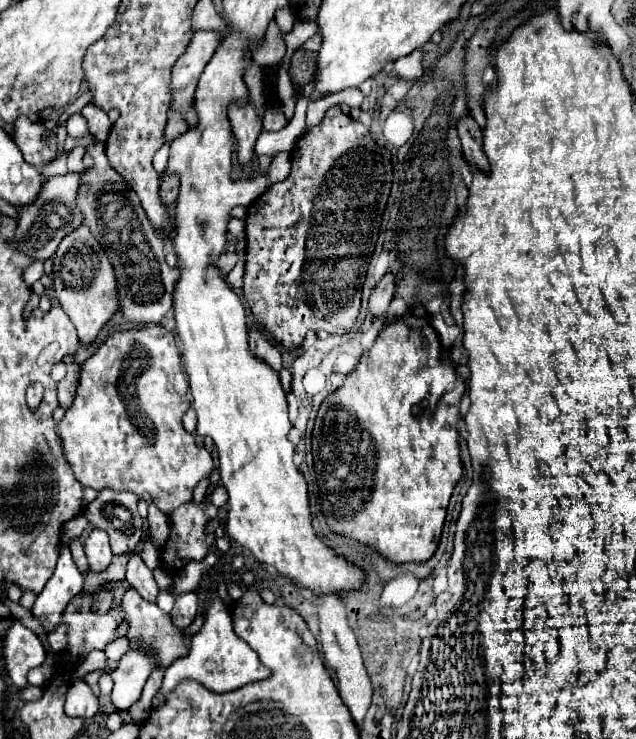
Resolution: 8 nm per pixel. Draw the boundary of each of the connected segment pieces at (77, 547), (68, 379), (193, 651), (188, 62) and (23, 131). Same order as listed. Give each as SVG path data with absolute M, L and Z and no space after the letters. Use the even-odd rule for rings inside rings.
M80 538L72 540L72 544L70 544L70 552L72 552L74 564L78 566L78 570L80 570L82 574L86 574L86 572L88 572L88 562L86 562L86 556L84 556L84 548L82 548L82 542L80 542Z
M72 362L72 364L68 364L66 376L58 382L58 402L60 402L60 406L64 406L64 408L70 406L70 402L76 396L78 380L80 380L80 364Z
M214 594L212 600L210 600L210 608L208 608L204 626L190 640L190 654L176 660L172 666L166 668L160 694L172 690L178 682L188 680L188 678L202 682L212 692L230 692L230 690L246 686L248 682L256 682L256 680L268 678L270 675L271 671L260 664L258 656L250 650L250 646L244 644L234 634L232 618L230 618L228 610L224 608L222 600Z
M214 30L196 32L186 52L176 60L172 68L172 90L174 90L172 110L184 114L190 127L198 122L196 112L192 108L196 82L200 78L200 70L204 70L208 58L212 58L212 54L216 52L216 42L220 42L220 32Z
M18 118L14 124L14 132L14 142L28 164L40 166L58 158L56 132L46 128L44 124L32 122L28 118Z

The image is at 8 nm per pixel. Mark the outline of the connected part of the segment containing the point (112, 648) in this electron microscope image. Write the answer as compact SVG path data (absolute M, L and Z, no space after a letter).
M122 637L119 640L120 645L115 645L115 640L109 643L104 652L108 660L119 661L119 659L129 650L129 642Z

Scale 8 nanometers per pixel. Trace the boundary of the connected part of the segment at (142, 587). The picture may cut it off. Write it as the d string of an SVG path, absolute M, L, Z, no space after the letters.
M140 554L128 560L128 572L126 572L128 584L146 600L146 602L156 602L156 596L160 592L154 574L144 566Z

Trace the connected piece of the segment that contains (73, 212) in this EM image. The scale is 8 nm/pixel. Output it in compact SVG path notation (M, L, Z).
M68 172L64 176L48 178L44 182L44 186L40 188L40 198L36 198L36 202L32 202L32 206L18 208L16 250L20 250L22 254L28 254L28 258L32 258L32 260L44 262L58 250L58 246L66 234L80 228L80 224L84 220L76 206L80 178L82 178L82 174L78 174L78 172Z

